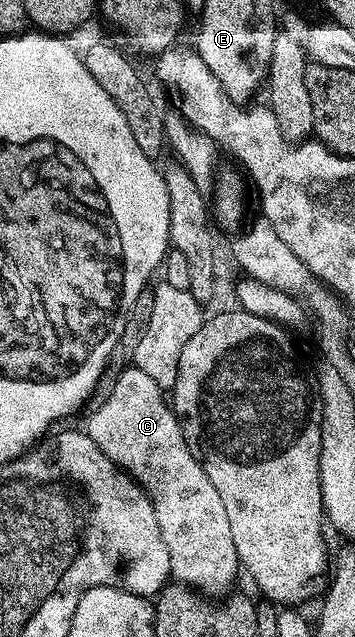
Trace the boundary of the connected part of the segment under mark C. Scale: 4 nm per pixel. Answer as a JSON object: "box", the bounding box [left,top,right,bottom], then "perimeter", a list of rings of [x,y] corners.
{"box":[84,366,240,598],"perimeter":[[[127,366],[119,372],[116,387],[108,400],[93,409],[95,412],[84,425],[84,431],[119,470],[127,472],[146,491],[152,510],[156,510],[156,522],[160,522],[160,534],[164,534],[164,546],[168,546],[171,577],[207,598],[222,598],[233,589],[230,587],[238,572],[240,576],[228,514],[224,510],[224,502],[220,502],[220,494],[216,494],[216,486],[212,486],[212,482],[208,482],[208,474],[204,474],[202,461],[190,451],[174,409],[167,397],[166,400],[162,397],[161,391],[159,381],[148,378],[144,370]]]}

